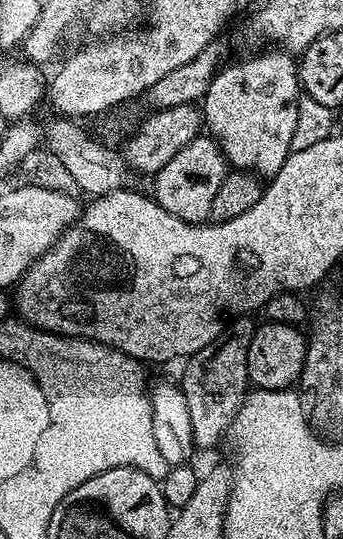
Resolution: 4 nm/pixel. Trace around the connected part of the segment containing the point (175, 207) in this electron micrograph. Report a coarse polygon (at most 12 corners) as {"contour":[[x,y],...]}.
{"contour":[[200,133],[153,176],[153,198],[206,223],[229,164]]}

